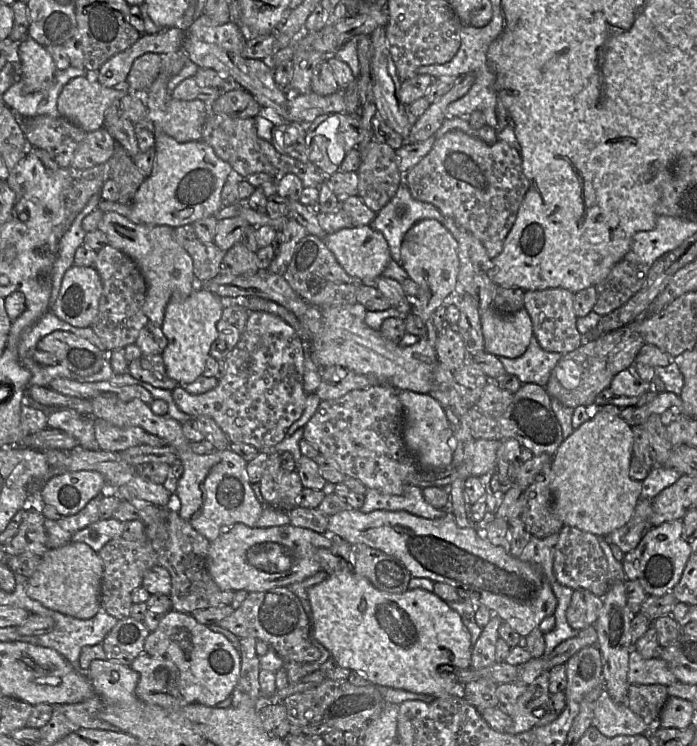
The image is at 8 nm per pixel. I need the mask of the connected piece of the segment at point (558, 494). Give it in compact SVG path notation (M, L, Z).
M599 410L563 441L553 456L550 489L554 511L564 525L598 537L605 537L623 527L632 518L642 489L642 482L635 481L630 474L633 446L632 427L619 416L602 410Z

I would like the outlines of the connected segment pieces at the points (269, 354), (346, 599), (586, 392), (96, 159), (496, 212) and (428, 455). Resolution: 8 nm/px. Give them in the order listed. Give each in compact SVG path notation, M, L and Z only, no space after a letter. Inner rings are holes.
M253 311L234 349L225 358L226 372L217 386L203 394L190 394L183 386L172 391L178 408L195 418L200 415L211 417L228 436L232 443L245 443L258 451L267 450L280 443L291 425L303 414L307 394L303 388L305 345L296 331L281 317L264 311Z
M332 573L308 590L312 608L314 638L325 647L343 668L360 672L369 684L376 687L400 689L435 698L458 696L463 698L461 686L454 672L439 672L441 665L466 669L472 662L471 635L460 615L433 592L417 588L403 593L388 593L375 588L368 579L350 573Z
M628 325L594 340L585 340L577 349L561 357L544 388L551 398L558 399L567 407L572 409L578 406L588 407L594 403L600 392L609 388L611 381L619 372L634 366L644 344L640 334Z
M105 129L88 132L77 148L70 169L83 171L107 162L114 154L116 141Z
M460 130L447 132L437 139L429 153L405 175L404 179L412 197L434 205L444 216L455 221L476 238L493 260L503 250L503 243L511 230L519 207L529 189L529 180L522 167L520 153L504 141L489 145Z
M410 390L398 392L403 408L403 439L408 451L416 458L420 468L447 469L453 459L453 431L441 404L429 393Z

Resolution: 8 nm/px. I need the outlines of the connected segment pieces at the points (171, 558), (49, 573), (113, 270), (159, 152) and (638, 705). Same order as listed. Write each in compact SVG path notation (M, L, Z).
M176 494L172 502L164 507L122 500L114 511L113 518L123 523L140 520L146 526L146 535L157 553L158 564L166 568L171 575L172 588L169 597L173 610L192 613L195 610L231 604L236 591L222 590L213 581L207 566L210 541L180 517Z
M69 542L48 549L34 573L28 578L27 595L48 609L78 618L90 619L101 608L103 561L89 545Z
M110 245L97 251L93 267L101 278L102 294L97 315L90 327L100 338L105 350L111 352L135 343L141 329L149 322L142 309L147 284L137 264L128 255Z
M154 132L156 158L151 174L145 178L132 202L123 205L101 199L98 208L104 213L116 212L134 224L167 225L192 224L213 216L222 207L221 192L232 167L215 154L202 139L178 142L163 132Z
M661 684L629 685L626 705L650 725L655 725L669 695Z

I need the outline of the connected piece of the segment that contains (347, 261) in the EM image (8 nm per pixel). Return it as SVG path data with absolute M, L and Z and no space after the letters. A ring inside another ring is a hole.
M370 225L352 226L327 234L322 239L334 254L340 266L350 275L361 280L362 284L376 288L377 279L382 276L391 255L388 243L383 234Z

